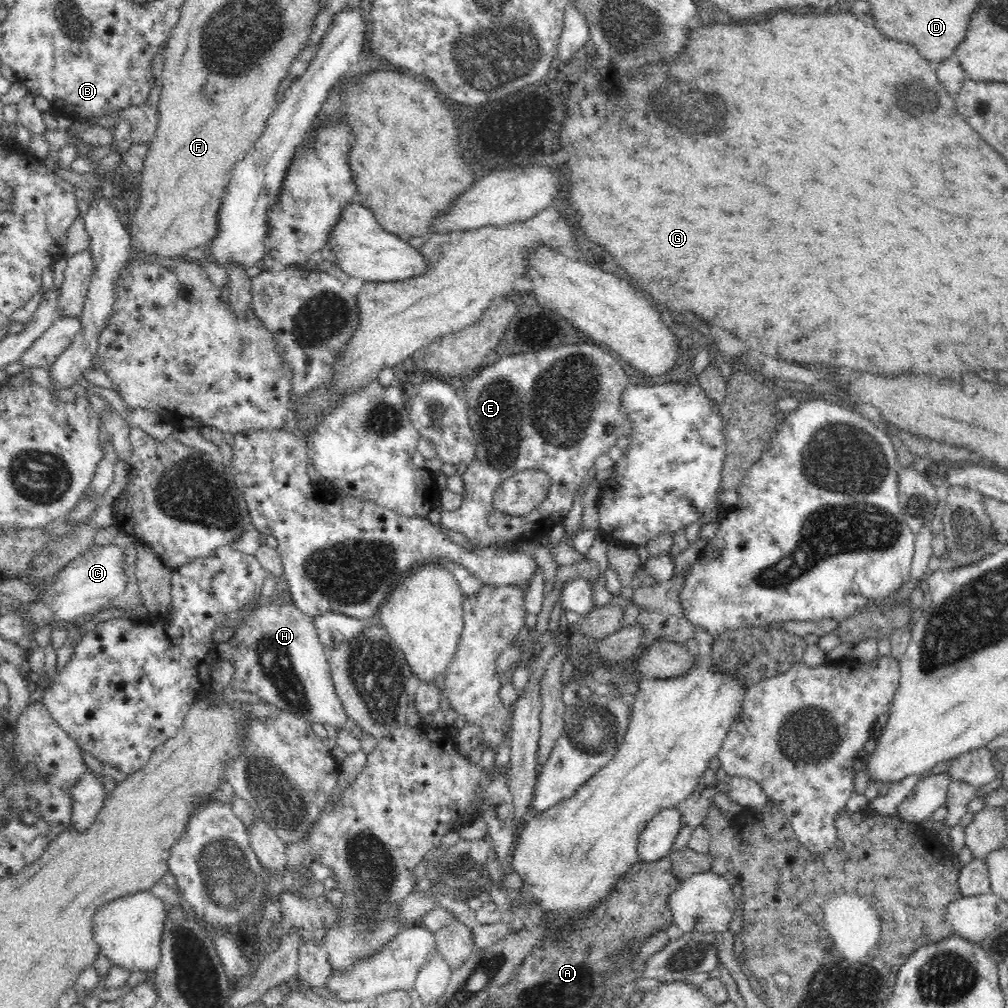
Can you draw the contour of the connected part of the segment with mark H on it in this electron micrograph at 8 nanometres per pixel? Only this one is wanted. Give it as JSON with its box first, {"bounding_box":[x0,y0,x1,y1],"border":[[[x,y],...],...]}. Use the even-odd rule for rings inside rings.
{"bounding_box":[230,594,365,740],"border":[[[273,594],[270,603],[250,612],[238,622],[230,623],[234,635],[230,639],[235,667],[232,688],[247,690],[263,698],[273,711],[291,712],[310,723],[347,728],[354,738],[362,740],[365,732],[344,711],[336,694],[328,659],[328,649],[320,642],[313,618],[300,612],[288,596]]]}

